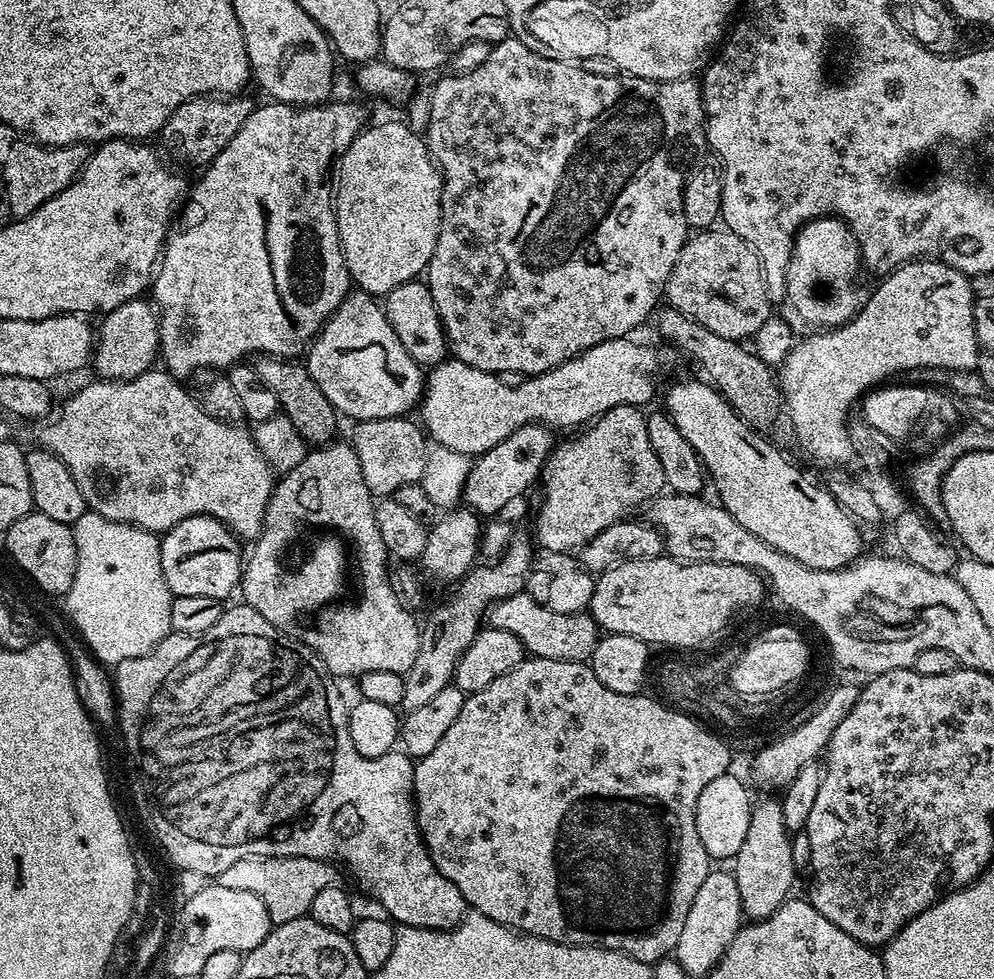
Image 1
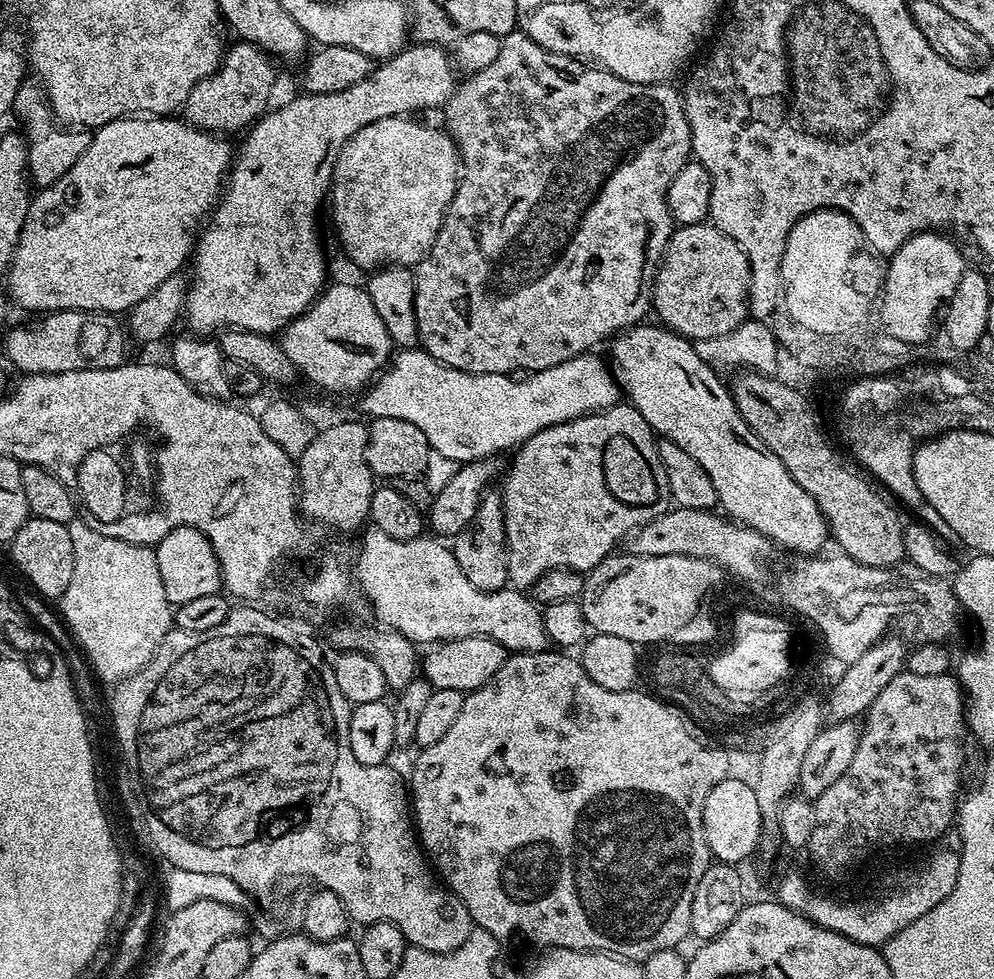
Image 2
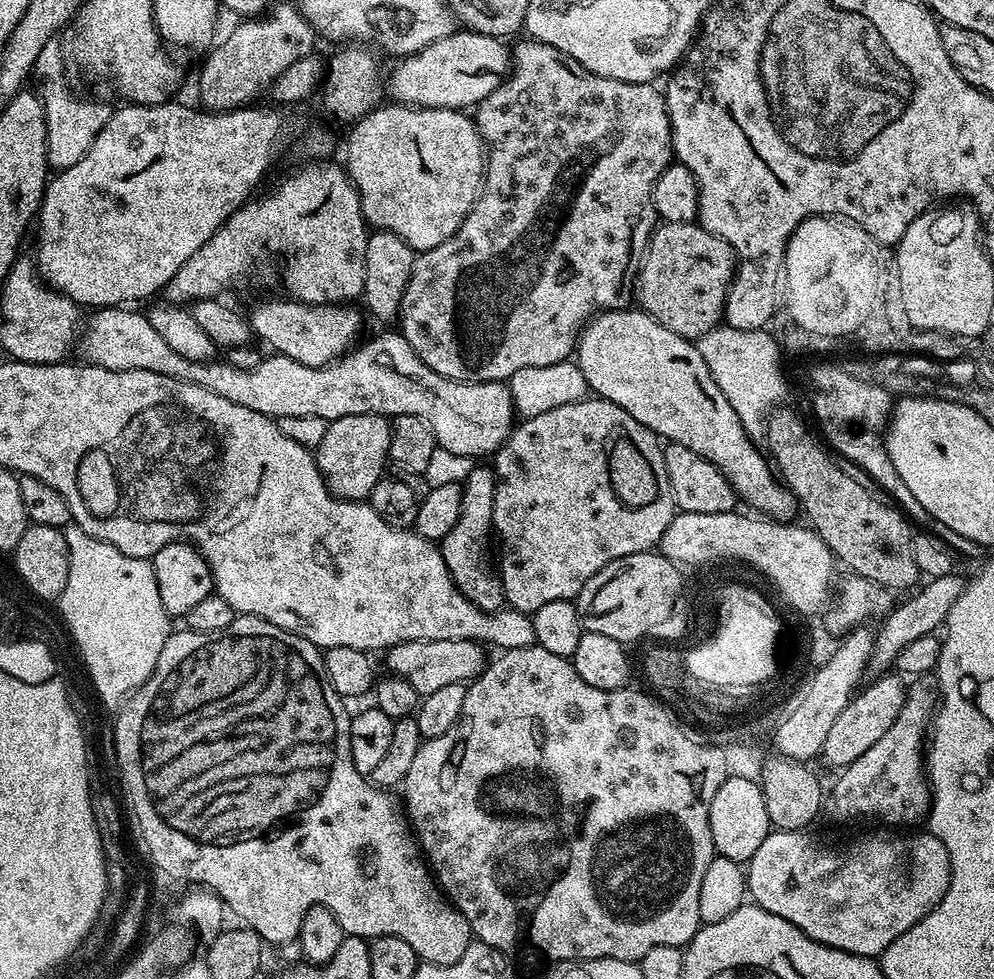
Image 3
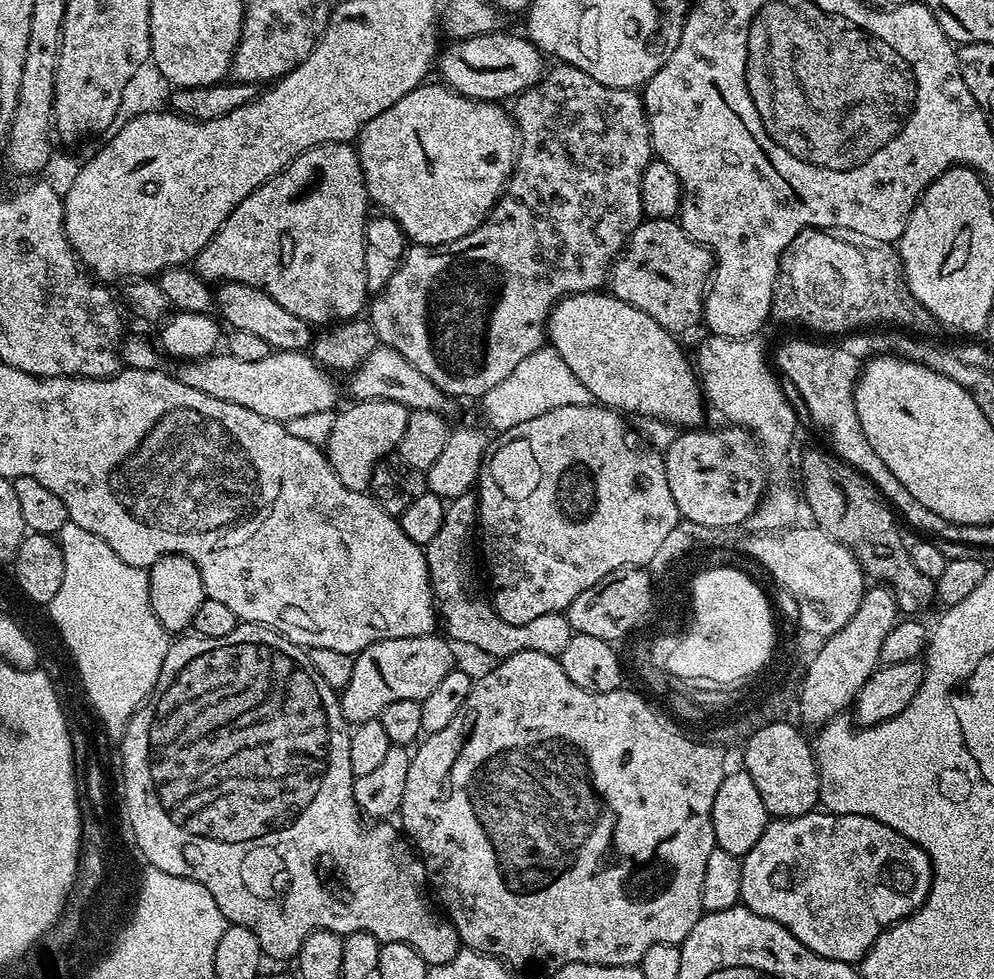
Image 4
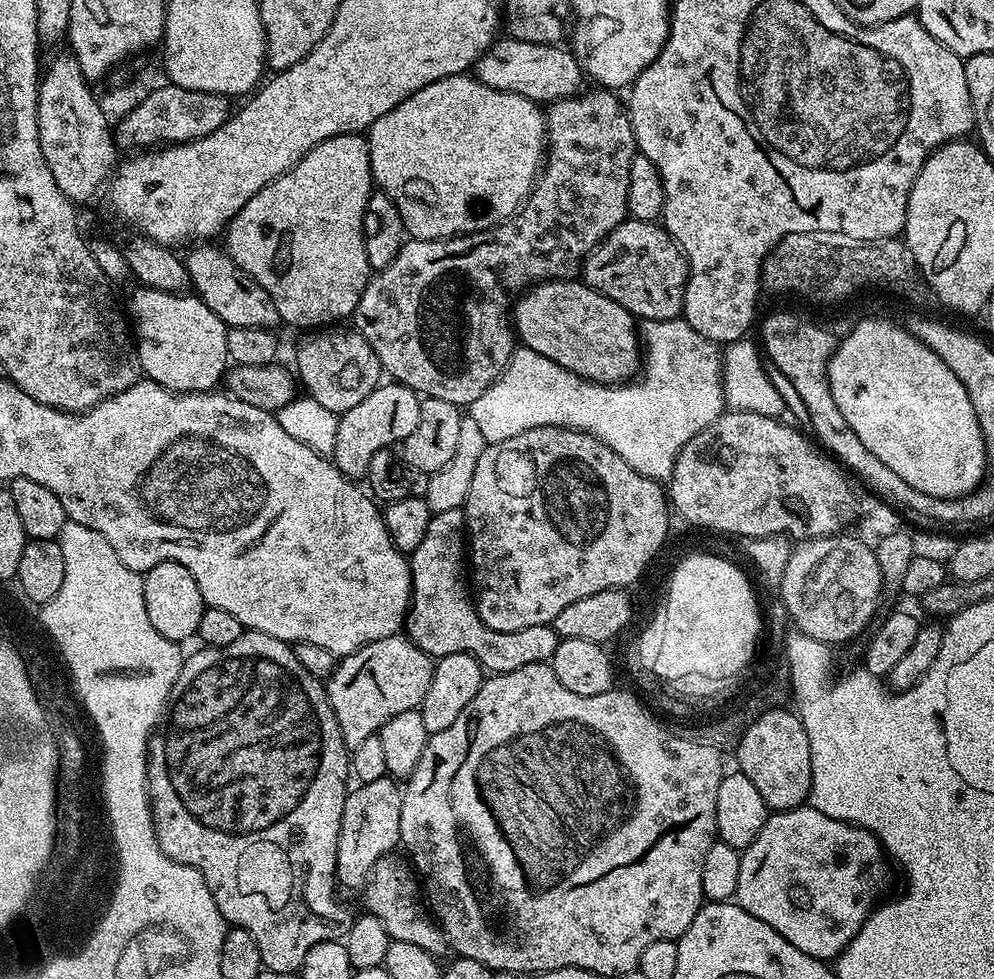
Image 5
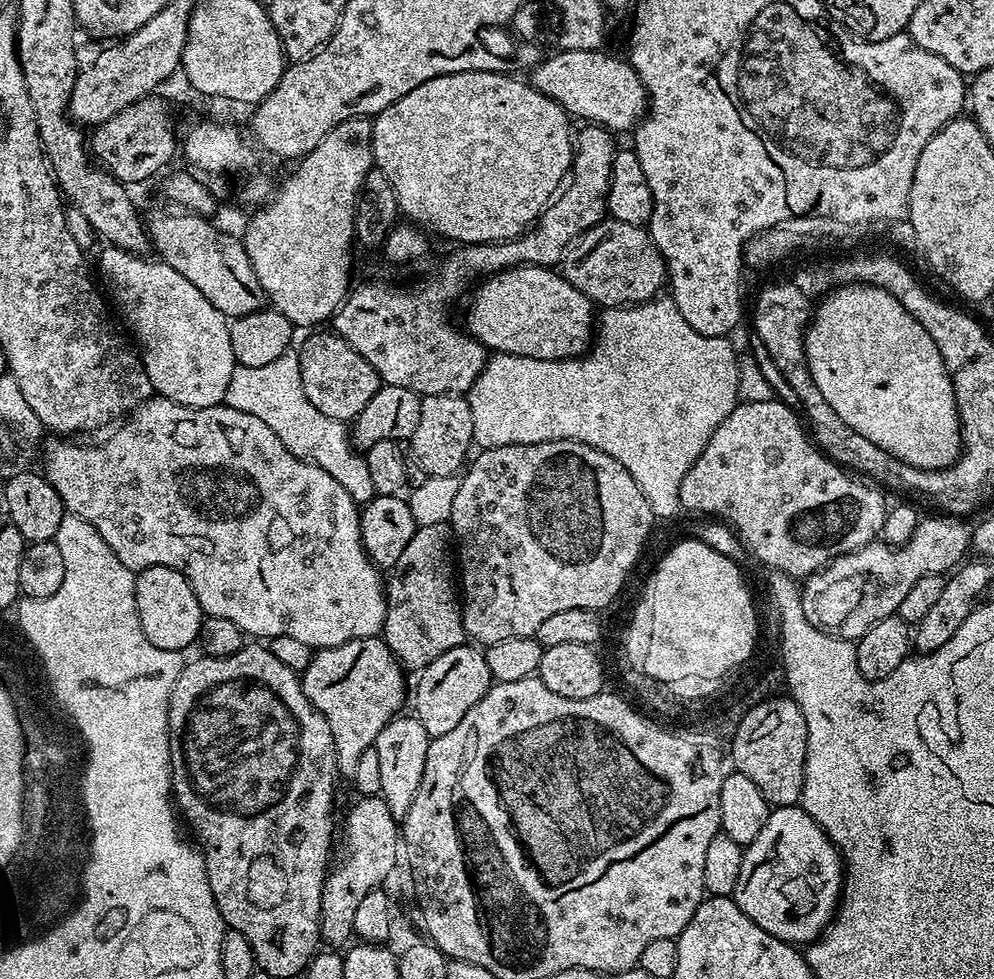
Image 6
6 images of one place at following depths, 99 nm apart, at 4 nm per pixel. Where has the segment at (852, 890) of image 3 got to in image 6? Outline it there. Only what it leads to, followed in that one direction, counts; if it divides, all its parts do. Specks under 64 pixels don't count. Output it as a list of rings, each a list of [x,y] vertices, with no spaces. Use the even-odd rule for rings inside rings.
[[[797,805],[782,806],[781,808],[773,807],[769,811],[766,818],[766,826],[762,826],[758,838],[754,838],[754,842],[750,842],[744,848],[744,857],[742,858],[742,871],[738,874],[738,886],[734,886],[731,897],[735,900],[738,910],[742,910],[746,914],[746,918],[750,918],[750,922],[754,922],[758,926],[762,926],[762,930],[766,930],[766,934],[774,934],[774,938],[778,938],[782,942],[793,946],[807,946],[814,940],[819,940],[824,935],[825,928],[832,923],[839,907],[840,894],[842,891],[842,857],[839,848],[832,843],[831,838],[822,830],[822,826],[818,826],[818,822],[814,822],[814,818],[810,818],[810,814],[806,814],[806,810]]]

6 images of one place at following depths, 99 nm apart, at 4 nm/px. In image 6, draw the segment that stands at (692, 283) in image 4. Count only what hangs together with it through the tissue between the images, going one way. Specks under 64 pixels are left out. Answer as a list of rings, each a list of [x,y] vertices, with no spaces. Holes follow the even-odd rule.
[[[605,218],[569,246],[562,261],[562,274],[570,286],[582,290],[593,305],[619,308],[644,304],[661,295],[663,288],[660,287],[665,287],[668,266],[647,227],[629,226],[626,222]]]

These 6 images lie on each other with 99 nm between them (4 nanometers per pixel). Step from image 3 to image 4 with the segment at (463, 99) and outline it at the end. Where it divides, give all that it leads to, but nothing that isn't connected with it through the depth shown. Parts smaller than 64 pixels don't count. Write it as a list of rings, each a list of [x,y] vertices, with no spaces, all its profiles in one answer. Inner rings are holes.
[[[511,30],[457,40],[449,45],[438,56],[439,79],[459,96],[504,102],[507,96],[515,98],[527,88],[533,88],[546,71],[546,60],[540,49],[532,45],[527,35],[515,36]]]

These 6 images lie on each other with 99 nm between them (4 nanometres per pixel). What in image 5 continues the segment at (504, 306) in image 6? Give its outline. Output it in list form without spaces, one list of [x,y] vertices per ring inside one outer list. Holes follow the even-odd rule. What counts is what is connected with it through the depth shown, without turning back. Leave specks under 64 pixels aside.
[[[579,279],[534,284],[515,301],[510,313],[519,343],[595,384],[622,384],[642,367],[638,321],[614,298],[598,294]]]

